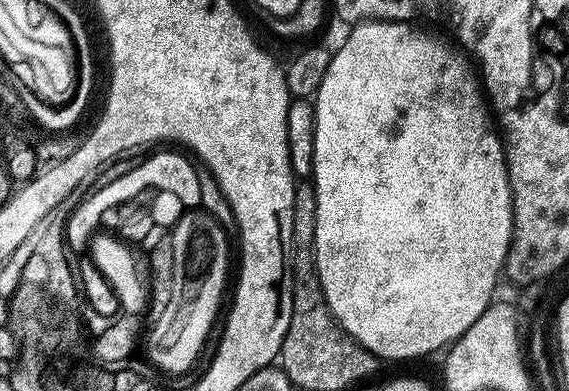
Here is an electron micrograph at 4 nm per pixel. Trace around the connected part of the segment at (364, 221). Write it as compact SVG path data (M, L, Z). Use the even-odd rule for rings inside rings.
M363 21L351 30L343 47L333 56L326 76L316 92L314 116L316 137L312 182L316 193L316 233L312 240L312 262L318 268L320 285L324 289L324 297L331 313L360 346L367 347L382 361L414 359L417 355L426 355L429 351L438 351L442 346L445 348L453 344L474 324L476 317L480 317L480 313L484 313L490 306L490 294L506 265L512 230L510 176L506 174L504 145L492 122L491 108L484 98L483 88L475 72L474 75L470 72L469 65L452 48L417 31L409 22Z

